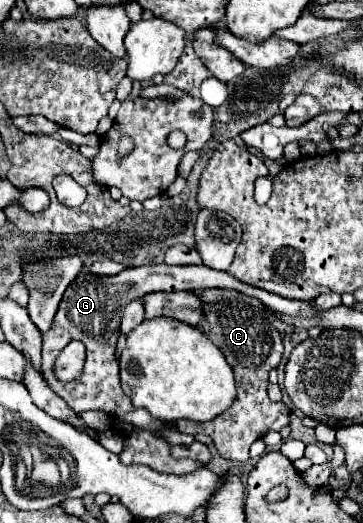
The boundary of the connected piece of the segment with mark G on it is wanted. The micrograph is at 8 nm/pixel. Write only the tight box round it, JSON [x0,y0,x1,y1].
[43,263,319,475]

